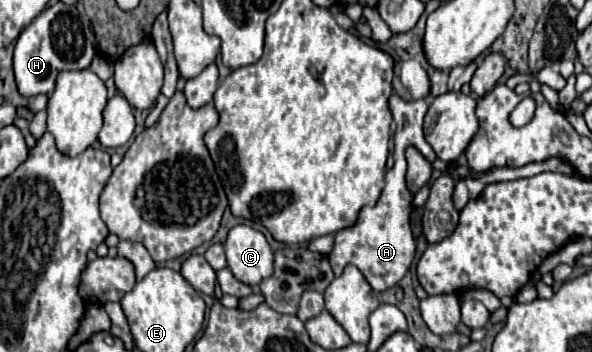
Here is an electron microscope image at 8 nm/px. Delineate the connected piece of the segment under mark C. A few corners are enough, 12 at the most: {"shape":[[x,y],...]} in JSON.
{"shape":[[251,226],[225,242],[237,280],[257,286],[273,274],[273,250]]}

